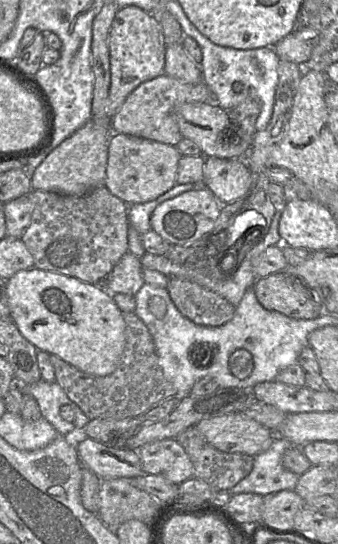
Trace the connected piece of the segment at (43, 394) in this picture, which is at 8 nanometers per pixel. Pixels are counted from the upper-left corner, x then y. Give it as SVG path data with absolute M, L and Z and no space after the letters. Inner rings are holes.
M40 379L38 382L30 385L21 385L21 390L23 395L30 394L37 401L42 417L61 436L68 434L75 428L76 430L82 430L90 421L56 381L46 382ZM62 405L70 405L72 407L75 413L73 422L68 422L61 417L59 410Z

